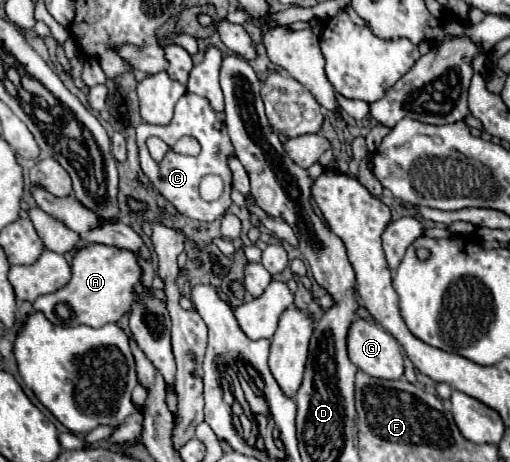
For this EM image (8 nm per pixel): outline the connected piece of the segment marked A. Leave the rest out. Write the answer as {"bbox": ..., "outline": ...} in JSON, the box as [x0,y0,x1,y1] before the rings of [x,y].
{"bbox":[34,244,144,328],"outline":[[[90,244],[76,248],[70,266],[72,266],[70,282],[52,294],[36,298],[34,302],[34,310],[44,312],[44,316],[52,324],[64,326],[86,324],[92,328],[100,328],[108,322],[118,322],[124,314],[130,312],[132,302],[138,298],[134,288],[142,284],[144,274],[134,252],[106,244]]]}

